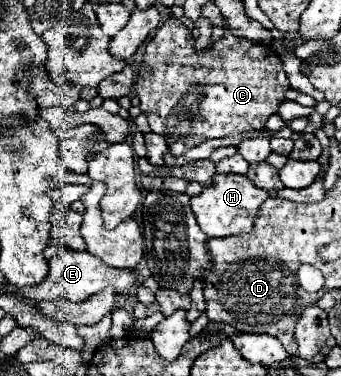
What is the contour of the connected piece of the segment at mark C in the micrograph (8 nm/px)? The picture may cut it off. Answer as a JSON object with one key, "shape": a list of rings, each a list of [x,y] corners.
{"shape":[[[170,17],[146,45],[134,89],[150,129],[166,137],[174,157],[208,139],[262,129],[268,117],[278,113],[290,89],[284,63],[270,45],[236,37],[226,19],[222,19],[222,29],[222,39],[198,51],[196,37],[176,17]]]}

